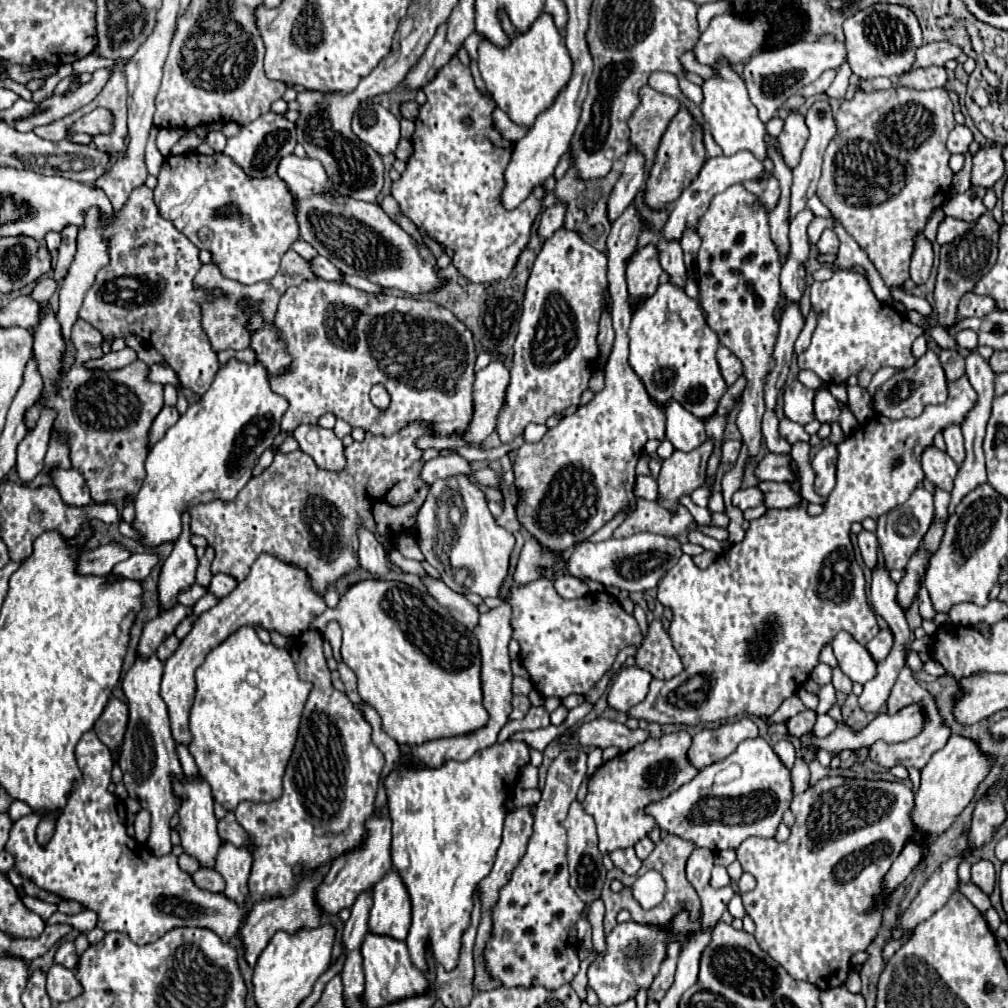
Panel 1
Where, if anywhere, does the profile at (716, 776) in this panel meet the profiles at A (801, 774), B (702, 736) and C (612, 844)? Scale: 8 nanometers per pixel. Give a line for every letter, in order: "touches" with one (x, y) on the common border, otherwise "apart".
A: touches (791, 782)
B: touches (728, 754)
C: touches (663, 798)

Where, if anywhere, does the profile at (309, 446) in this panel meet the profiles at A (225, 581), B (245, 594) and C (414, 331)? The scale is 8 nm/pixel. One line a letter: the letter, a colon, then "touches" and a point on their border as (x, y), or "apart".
A: apart
B: apart
C: touches (302, 424)

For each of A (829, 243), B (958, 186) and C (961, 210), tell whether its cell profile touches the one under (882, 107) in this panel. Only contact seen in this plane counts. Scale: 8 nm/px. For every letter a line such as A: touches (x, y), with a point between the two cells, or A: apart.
A: touches (821, 235)
B: touches (951, 182)
C: touches (946, 200)

